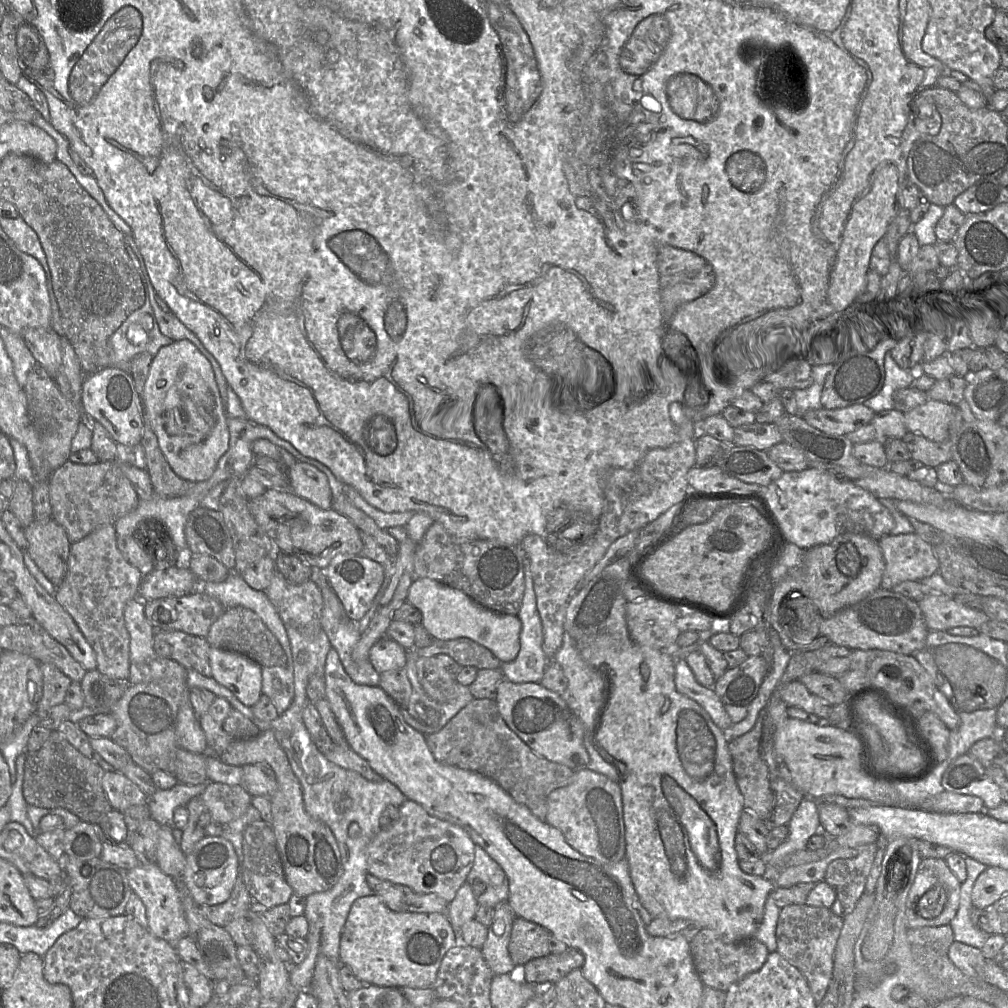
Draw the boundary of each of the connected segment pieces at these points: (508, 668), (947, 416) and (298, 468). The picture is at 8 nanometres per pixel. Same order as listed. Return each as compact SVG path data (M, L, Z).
M524 553L523 559L524 567L524 596L517 614L521 621L522 628L520 632L520 650L517 657L511 662L502 662L500 669L504 678L513 683L539 683L544 675L544 672L550 662L542 649L543 643L543 628L542 622L536 606L536 595L533 586L532 571L530 566L530 559Z
M927 400L904 414L906 429L933 442L944 442L949 438L953 410L954 406L951 404Z
M300 461L289 468L292 492L322 510L332 509L332 493L327 477L317 468Z

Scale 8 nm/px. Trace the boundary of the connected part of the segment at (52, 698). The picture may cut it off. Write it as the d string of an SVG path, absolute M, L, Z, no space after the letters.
M40 663L40 670L43 676L43 685L38 711L45 711L64 703L67 690L72 681L52 664Z

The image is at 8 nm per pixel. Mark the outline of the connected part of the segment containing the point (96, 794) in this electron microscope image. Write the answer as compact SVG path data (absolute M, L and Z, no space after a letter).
M54 729L39 750L26 753L23 797L28 805L38 808L63 808L76 815L81 822L100 824L112 809L102 787L104 773L105 771L97 763L85 757Z

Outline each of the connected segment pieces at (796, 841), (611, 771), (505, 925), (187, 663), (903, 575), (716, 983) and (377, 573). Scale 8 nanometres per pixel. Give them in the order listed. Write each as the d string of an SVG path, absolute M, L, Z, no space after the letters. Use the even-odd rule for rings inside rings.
M804 798L788 822L787 827L789 834L786 841L775 850L762 855L766 863L766 871L763 877L774 882L775 887L776 879L780 875L780 862L793 852L806 849L808 839L821 832L818 801L812 798Z
M564 630L563 642L553 661L562 669L567 678L568 685L564 693L561 695L569 708L577 715L584 726L584 746L589 754L590 761L586 766L587 769L602 774L610 780L619 783L620 777L616 767L608 763L596 750L592 742L592 733L599 717L600 711L605 703L605 676L590 666L581 656L576 647L576 642Z
M508 902L498 904L488 927L488 935L481 951L493 977L501 974L517 974L519 969L513 963L508 944L516 915Z
M155 630L160 637L172 647L171 659L186 670L195 670L205 677L212 677L209 663L210 645L205 638L187 634L182 631Z
M915 532L886 535L878 542L884 557L883 589L893 589L904 581L921 581L939 571L934 546Z
M702 928L693 937L690 941L690 951L702 983L724 992L746 975L759 970L769 954L767 947L755 937L736 943L726 943L717 931L709 928Z
M358 555L335 556L325 569L325 575L347 617L355 622L359 622L369 611L385 578L384 569L378 562Z

